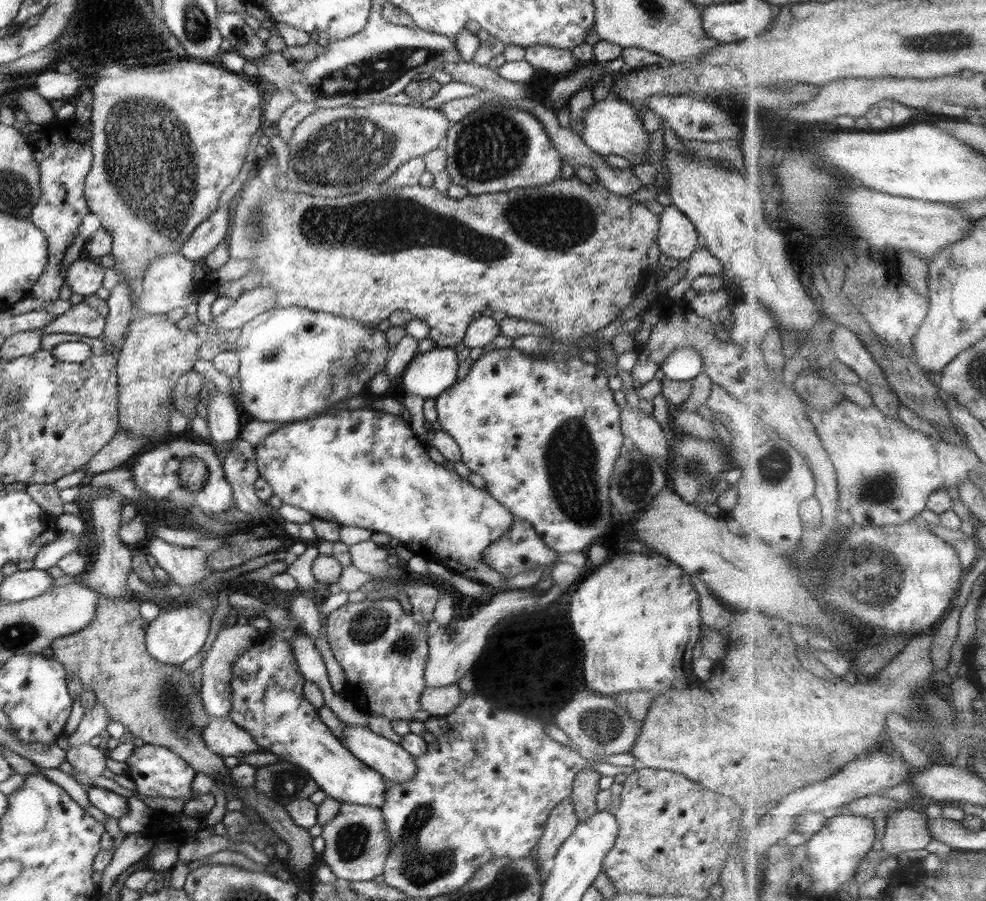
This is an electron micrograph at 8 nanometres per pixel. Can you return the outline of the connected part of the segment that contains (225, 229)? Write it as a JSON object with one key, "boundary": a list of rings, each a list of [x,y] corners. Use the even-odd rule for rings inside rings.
{"boundary":[[[228,208],[214,212],[191,233],[182,244],[181,255],[188,260],[202,260],[227,239],[229,232]]]}

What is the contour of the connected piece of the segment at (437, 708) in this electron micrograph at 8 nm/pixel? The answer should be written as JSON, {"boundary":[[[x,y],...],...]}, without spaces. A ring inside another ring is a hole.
{"boundary":[[[450,684],[438,688],[426,688],[420,696],[419,706],[431,717],[445,717],[453,712],[462,701],[464,693],[457,684]]]}

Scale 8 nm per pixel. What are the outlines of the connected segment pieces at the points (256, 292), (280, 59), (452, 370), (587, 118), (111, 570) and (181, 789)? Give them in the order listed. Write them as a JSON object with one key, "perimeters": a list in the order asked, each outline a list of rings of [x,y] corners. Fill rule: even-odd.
{"perimeters":[[[[259,286],[245,292],[234,300],[231,308],[214,317],[214,328],[228,331],[233,328],[242,328],[256,316],[274,309],[275,293],[272,288],[266,288],[266,286]]],[[[270,52],[259,62],[246,60],[242,74],[258,81],[265,80],[280,90],[286,89],[292,82],[300,81],[297,69],[282,56],[281,52]]],[[[434,347],[417,354],[402,373],[403,393],[422,398],[438,398],[457,382],[458,358],[456,350]]],[[[616,96],[604,100],[594,99],[594,103],[582,115],[582,140],[594,152],[606,155],[616,155],[630,161],[632,164],[642,164],[641,158],[646,156],[652,140],[652,133],[646,132],[644,124],[636,108]]],[[[110,486],[102,487],[100,493],[104,493],[104,496],[96,496],[91,505],[93,537],[98,542],[92,561],[81,575],[65,575],[56,578],[54,586],[64,586],[68,582],[81,583],[95,590],[104,598],[108,598],[108,600],[129,600],[134,597],[132,592],[128,590],[128,585],[126,585],[128,584],[128,581],[126,581],[128,580],[128,572],[132,570],[132,551],[120,540],[121,536],[118,534],[118,529],[121,526],[121,509],[124,504],[122,500],[112,500],[110,498],[110,493],[112,493]]],[[[144,743],[143,746],[134,748],[132,756],[126,762],[129,769],[128,776],[136,784],[135,791],[140,796],[182,799],[185,803],[195,798],[192,793],[192,784],[196,777],[196,770],[172,752],[172,749]]]]}

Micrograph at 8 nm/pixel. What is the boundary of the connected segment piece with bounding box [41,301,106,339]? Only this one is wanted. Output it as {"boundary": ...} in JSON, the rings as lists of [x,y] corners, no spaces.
{"boundary":[[[82,301],[62,316],[57,316],[54,321],[50,321],[41,329],[42,334],[80,334],[102,339],[104,338],[104,326],[106,326],[106,317],[100,316],[87,302]]]}

